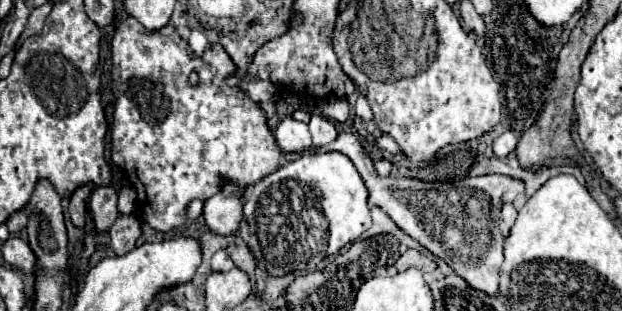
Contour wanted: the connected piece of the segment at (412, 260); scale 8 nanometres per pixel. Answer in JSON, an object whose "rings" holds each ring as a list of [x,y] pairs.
{"rings":[[[408,249],[406,253],[400,255],[400,259],[396,261],[394,267],[396,267],[396,271],[406,271],[408,267],[420,267],[420,269],[424,269],[424,271],[432,271],[432,269],[436,267],[436,263],[432,261],[432,257],[422,255],[422,253],[414,251],[414,249]]]}

